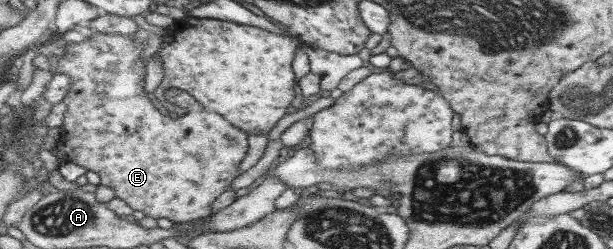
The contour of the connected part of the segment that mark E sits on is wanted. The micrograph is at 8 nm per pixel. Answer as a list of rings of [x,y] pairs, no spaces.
[[[93,32],[86,42],[71,43],[66,57],[58,63],[53,75],[70,77],[70,89],[62,99],[66,105],[61,139],[57,145],[59,159],[68,160],[96,172],[102,184],[113,187],[117,197],[130,208],[152,219],[169,219],[174,224],[209,219],[214,201],[242,173],[239,163],[250,150],[249,133],[235,127],[228,119],[210,111],[196,115],[164,117],[148,99],[144,89],[146,63],[142,61],[144,46],[132,42],[132,35]]]

